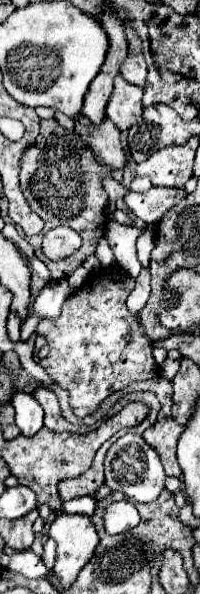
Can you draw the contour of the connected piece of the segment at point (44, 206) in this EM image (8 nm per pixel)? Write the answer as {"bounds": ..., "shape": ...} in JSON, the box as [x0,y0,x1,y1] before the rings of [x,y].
{"bounds":[21,118,113,280],"shape":[[[55,118],[43,120],[41,122],[41,132],[37,136],[39,140],[25,148],[21,156],[21,190],[31,206],[33,212],[37,212],[45,228],[39,236],[29,238],[29,242],[35,246],[37,258],[45,260],[45,254],[41,252],[41,236],[55,228],[55,226],[69,226],[75,228],[83,236],[83,246],[81,246],[81,262],[49,262],[49,270],[53,280],[61,280],[73,274],[73,270],[83,264],[83,260],[91,254],[95,254],[97,240],[105,234],[107,228],[107,218],[105,218],[105,204],[109,200],[105,188],[103,188],[103,178],[113,178],[113,170],[109,166],[103,166],[95,160],[91,148],[81,140],[77,132],[65,130]]]}

